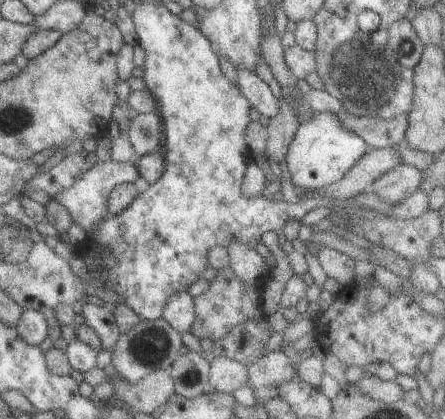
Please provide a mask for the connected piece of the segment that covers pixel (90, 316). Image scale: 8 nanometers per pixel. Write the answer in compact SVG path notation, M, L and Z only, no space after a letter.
M83 302L80 314L84 317L84 325L98 334L101 349L110 349L116 343L120 333L116 327L113 312L103 306Z

